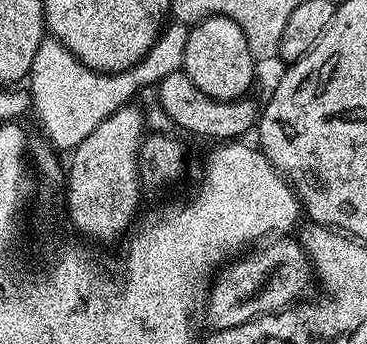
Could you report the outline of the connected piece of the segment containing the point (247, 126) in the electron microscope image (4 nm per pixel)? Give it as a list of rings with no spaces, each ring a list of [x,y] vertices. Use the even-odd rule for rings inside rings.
[[[184,69],[170,74],[162,74],[161,81],[155,87],[157,98],[161,101],[161,110],[181,130],[194,134],[197,138],[210,138],[210,143],[224,144],[230,140],[241,140],[245,133],[252,131],[259,121],[259,102],[253,96],[237,98],[233,102],[215,100],[207,96],[203,88],[195,88],[195,80],[185,74]]]

